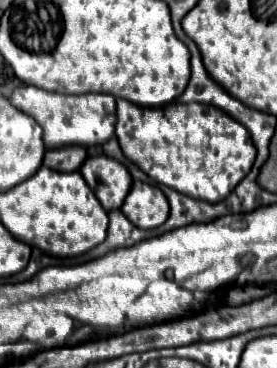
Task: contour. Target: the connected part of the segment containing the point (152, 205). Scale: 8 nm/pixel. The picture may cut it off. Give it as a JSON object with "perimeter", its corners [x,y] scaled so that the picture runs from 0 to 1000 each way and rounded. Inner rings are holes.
{"perimeter":[[[487,492],[437,573],[487,617],[560,622],[596,606],[610,584],[610,552],[574,508]]]}

